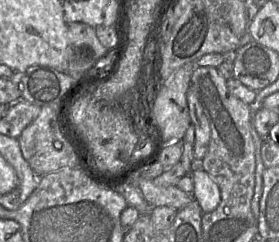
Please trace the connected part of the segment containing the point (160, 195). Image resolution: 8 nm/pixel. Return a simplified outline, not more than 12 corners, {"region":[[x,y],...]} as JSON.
{"region":[[138,180],[151,208],[181,210],[195,200],[177,186]]}

